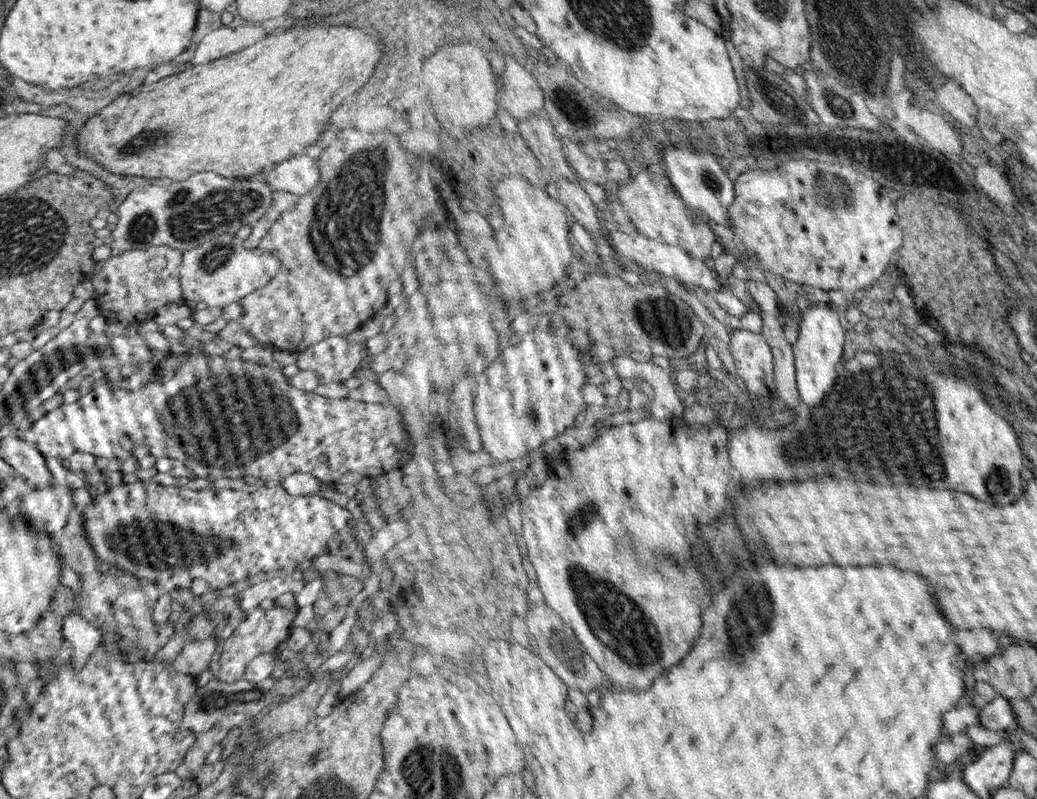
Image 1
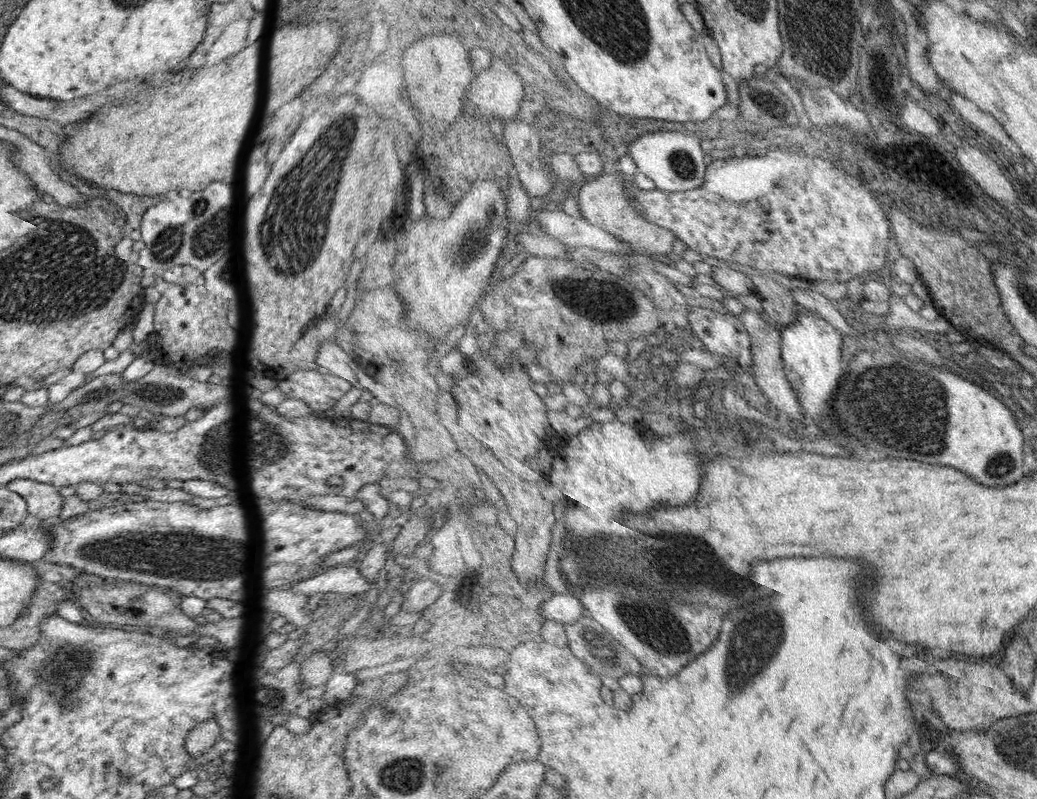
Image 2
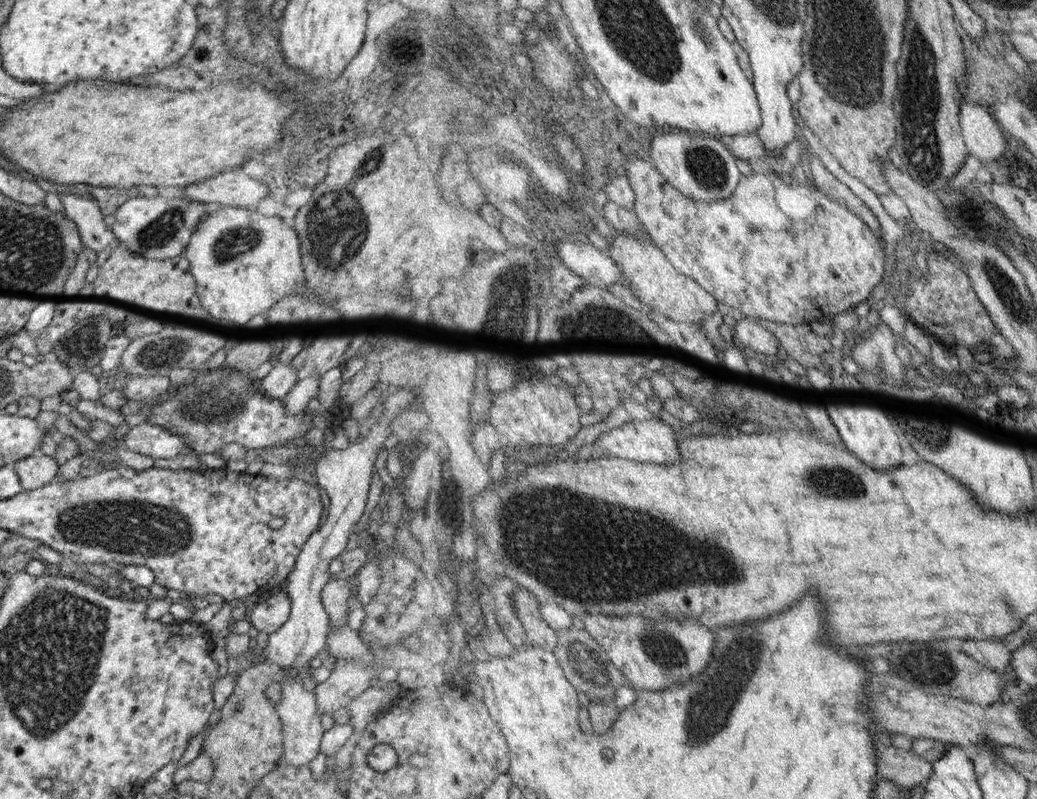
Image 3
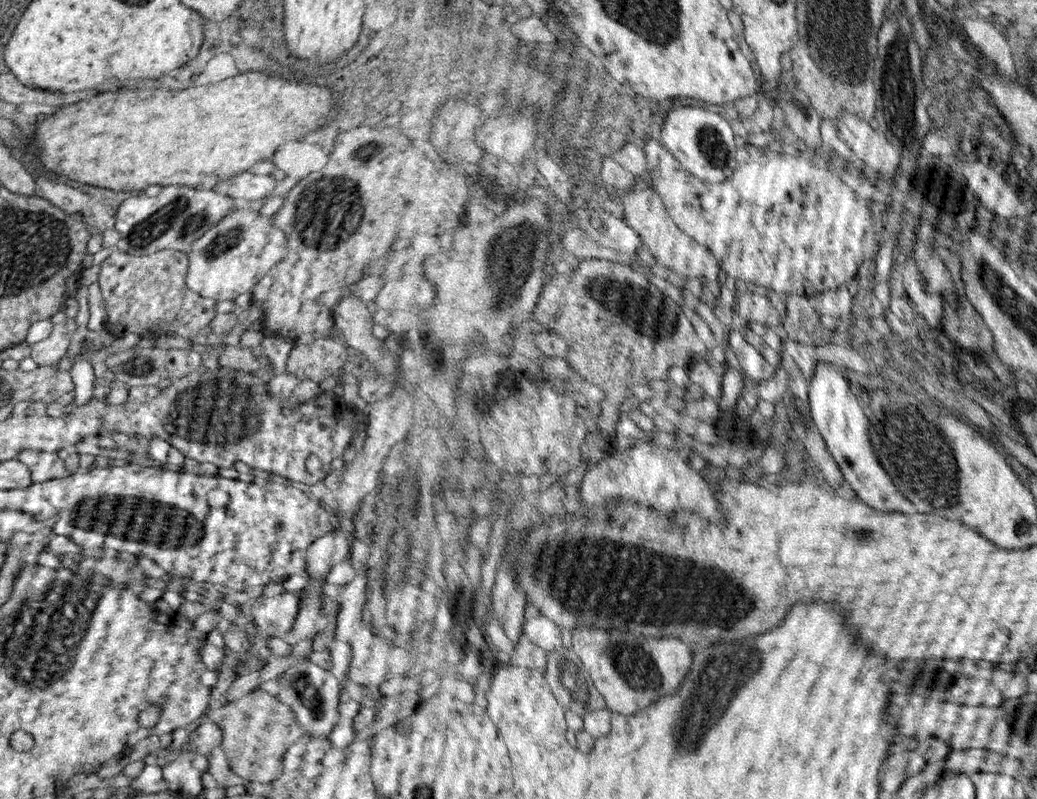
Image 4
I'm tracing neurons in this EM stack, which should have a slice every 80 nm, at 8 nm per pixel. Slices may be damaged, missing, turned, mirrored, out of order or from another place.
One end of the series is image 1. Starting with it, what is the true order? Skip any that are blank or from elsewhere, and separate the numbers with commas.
1, 2, 4, 3

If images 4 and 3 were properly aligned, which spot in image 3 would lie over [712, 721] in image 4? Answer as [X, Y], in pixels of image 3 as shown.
[732, 689]

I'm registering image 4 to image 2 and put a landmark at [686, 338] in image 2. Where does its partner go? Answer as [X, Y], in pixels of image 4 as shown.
[730, 371]

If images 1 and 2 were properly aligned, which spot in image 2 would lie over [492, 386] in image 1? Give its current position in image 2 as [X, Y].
[457, 389]

